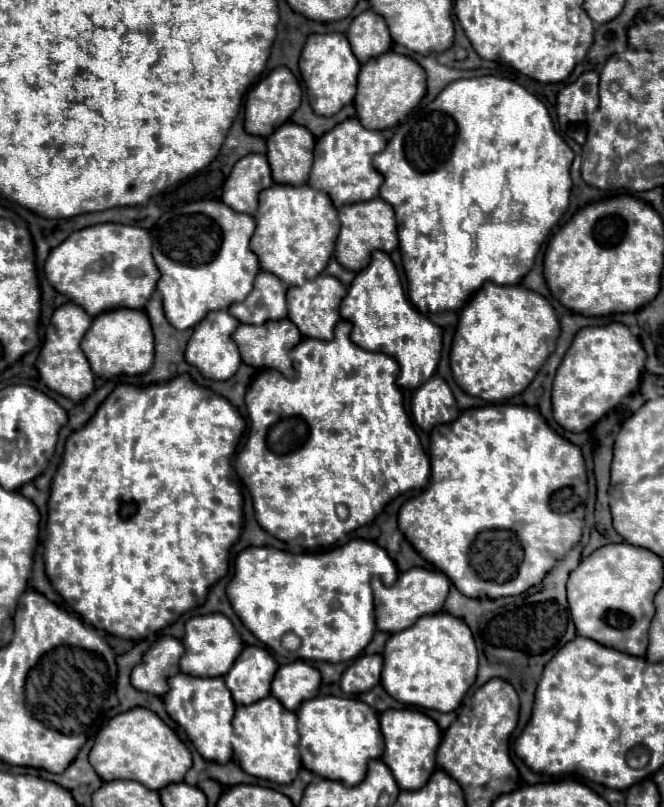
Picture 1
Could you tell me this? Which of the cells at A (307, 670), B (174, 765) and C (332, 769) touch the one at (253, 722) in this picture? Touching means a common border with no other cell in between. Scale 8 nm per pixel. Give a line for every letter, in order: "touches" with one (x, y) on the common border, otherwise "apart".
A: touches (281, 703)
B: apart
C: touches (299, 739)

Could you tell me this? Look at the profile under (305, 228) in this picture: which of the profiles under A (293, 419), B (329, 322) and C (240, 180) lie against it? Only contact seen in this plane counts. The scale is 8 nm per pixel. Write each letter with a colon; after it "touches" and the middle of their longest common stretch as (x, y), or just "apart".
A: apart
B: touches (305, 281)
C: touches (258, 197)

